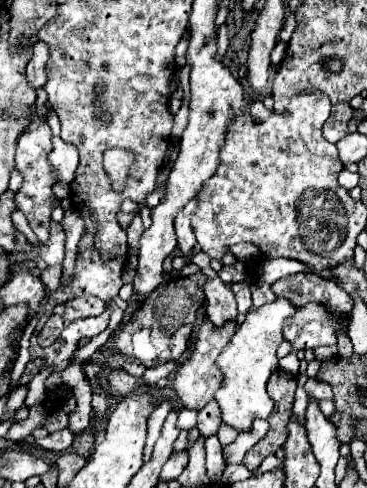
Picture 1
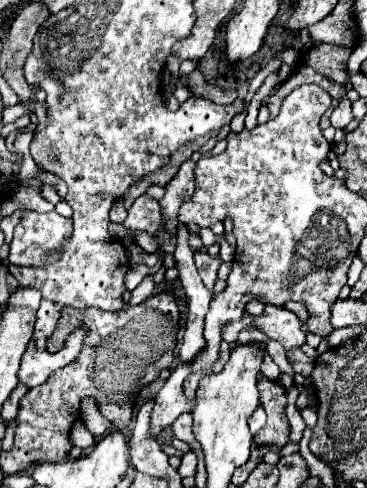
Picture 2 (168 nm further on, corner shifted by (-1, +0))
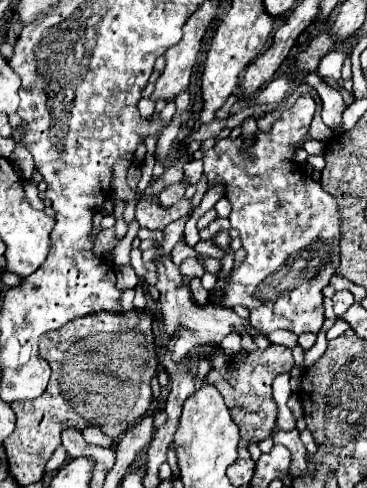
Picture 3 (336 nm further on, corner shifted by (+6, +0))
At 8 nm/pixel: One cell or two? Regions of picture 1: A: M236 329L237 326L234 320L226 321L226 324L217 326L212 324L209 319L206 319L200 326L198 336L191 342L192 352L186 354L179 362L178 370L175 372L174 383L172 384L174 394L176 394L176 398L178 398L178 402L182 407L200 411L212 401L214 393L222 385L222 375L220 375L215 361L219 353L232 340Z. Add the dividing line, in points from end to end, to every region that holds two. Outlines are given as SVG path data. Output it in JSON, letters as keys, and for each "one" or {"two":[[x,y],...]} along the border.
{"A":"one"}

